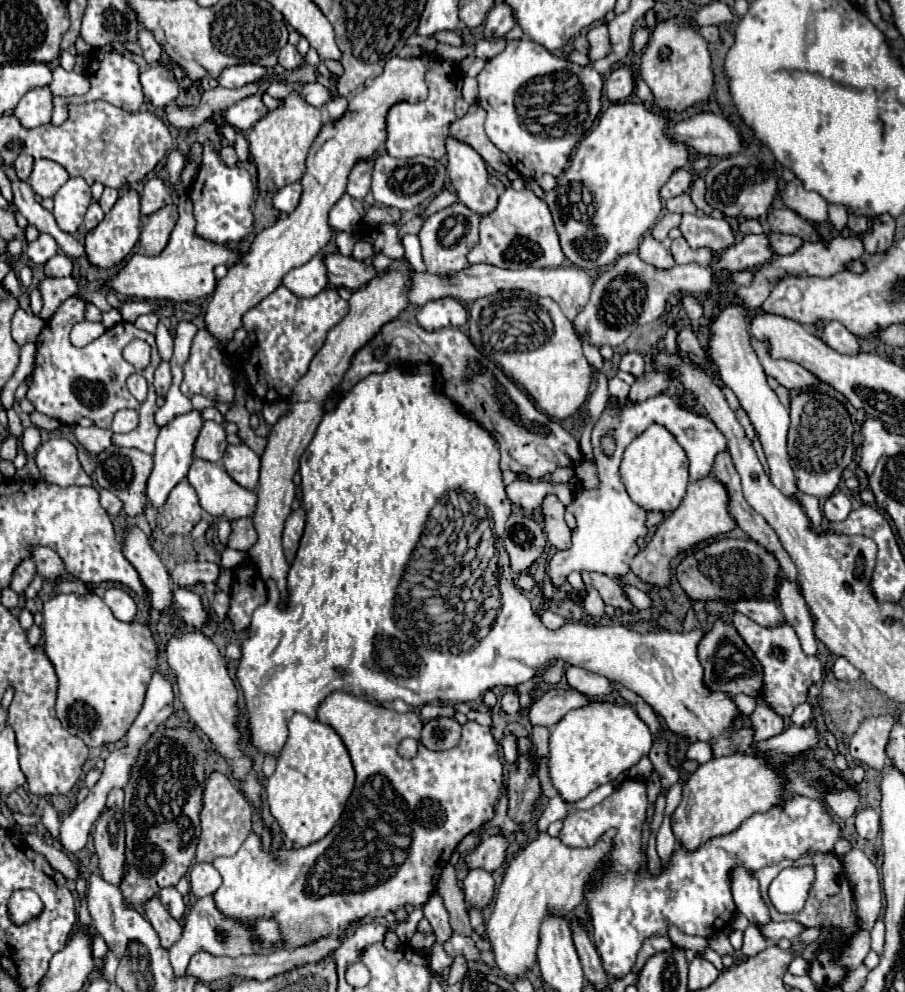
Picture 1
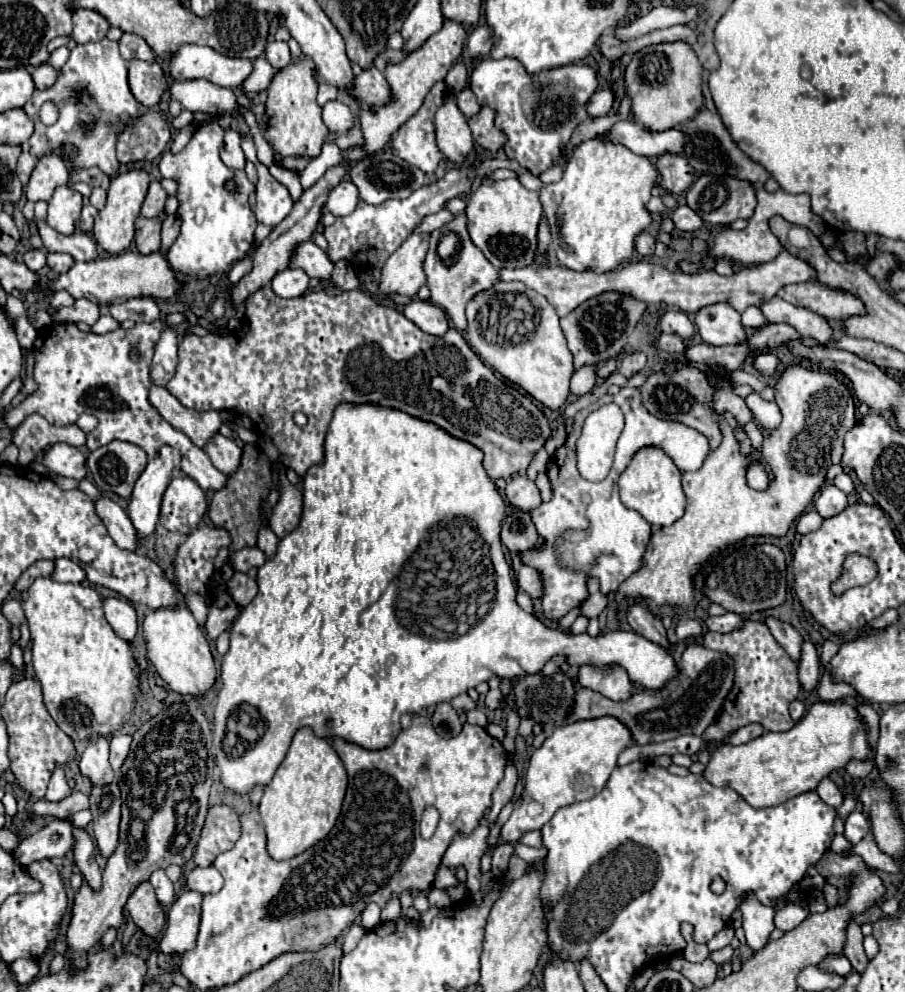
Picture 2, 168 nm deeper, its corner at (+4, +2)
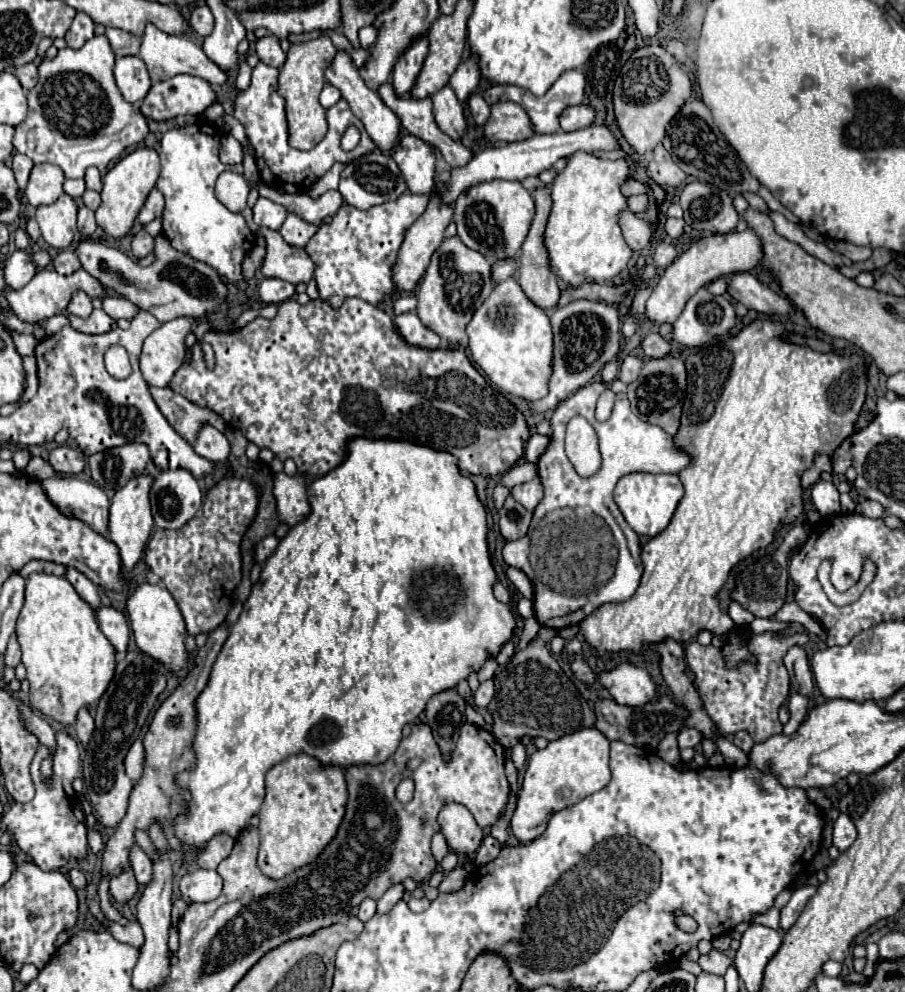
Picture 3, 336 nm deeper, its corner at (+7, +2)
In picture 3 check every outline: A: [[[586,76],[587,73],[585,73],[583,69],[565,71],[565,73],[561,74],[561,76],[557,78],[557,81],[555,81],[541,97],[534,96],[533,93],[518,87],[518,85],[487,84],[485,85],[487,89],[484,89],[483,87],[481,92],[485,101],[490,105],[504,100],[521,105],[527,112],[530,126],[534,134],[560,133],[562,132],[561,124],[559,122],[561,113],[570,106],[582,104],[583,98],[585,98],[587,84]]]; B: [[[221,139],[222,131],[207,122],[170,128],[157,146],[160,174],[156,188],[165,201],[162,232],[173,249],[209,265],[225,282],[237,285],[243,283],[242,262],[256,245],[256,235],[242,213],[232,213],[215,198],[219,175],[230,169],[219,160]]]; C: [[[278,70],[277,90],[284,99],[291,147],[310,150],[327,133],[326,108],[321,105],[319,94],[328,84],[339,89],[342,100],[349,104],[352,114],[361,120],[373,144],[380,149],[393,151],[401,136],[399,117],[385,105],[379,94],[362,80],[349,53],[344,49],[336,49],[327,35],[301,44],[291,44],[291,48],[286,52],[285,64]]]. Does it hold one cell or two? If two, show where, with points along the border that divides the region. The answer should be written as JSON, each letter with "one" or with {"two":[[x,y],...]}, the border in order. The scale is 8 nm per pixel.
{"A":"one","B":"one","C":{"two":[[336,49],[333,57],[323,70],[323,77],[326,83]]}}

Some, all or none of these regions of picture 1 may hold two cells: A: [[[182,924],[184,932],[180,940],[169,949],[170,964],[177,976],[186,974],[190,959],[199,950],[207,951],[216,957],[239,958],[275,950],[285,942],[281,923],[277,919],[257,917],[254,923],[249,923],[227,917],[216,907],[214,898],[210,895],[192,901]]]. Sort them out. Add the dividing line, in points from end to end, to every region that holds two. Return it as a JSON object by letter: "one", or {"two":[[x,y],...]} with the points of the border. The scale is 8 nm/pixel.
{"A":"one"}

